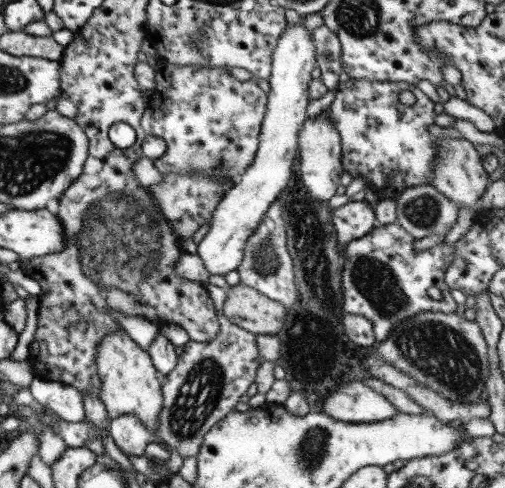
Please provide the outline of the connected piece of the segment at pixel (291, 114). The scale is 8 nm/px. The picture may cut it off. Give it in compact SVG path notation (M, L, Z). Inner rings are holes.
M300 16L300 23L292 27L286 26L278 38L272 53L270 79L267 80L270 93L264 121L258 133L258 150L246 172L234 180L234 185L224 193L213 212L208 233L197 244L198 256L204 261L210 276L225 276L238 269L244 258L246 240L254 233L268 207L292 178L292 164L299 149L298 134L307 118L306 108L310 102L308 88L312 80L311 73L317 66L316 46L312 42L312 34L303 24L305 19L306 16Z

